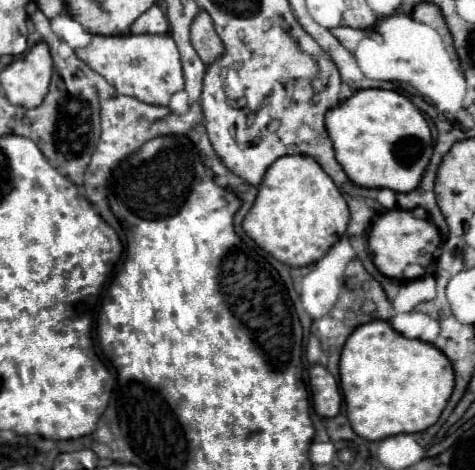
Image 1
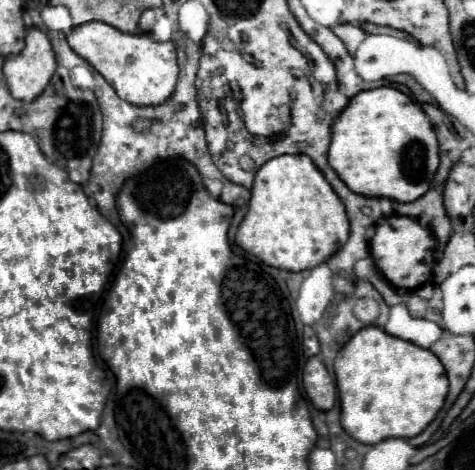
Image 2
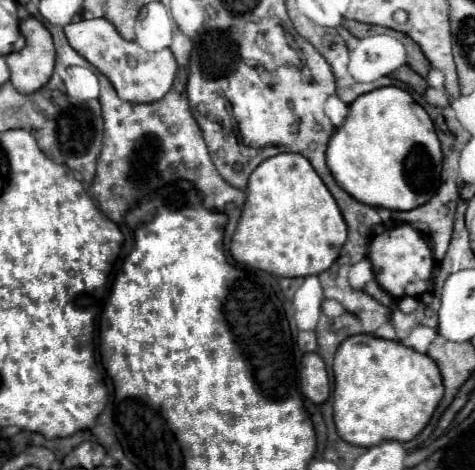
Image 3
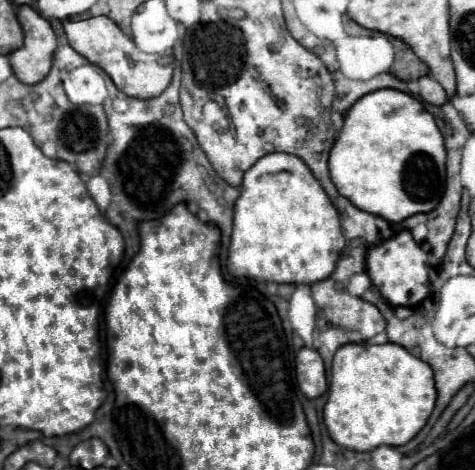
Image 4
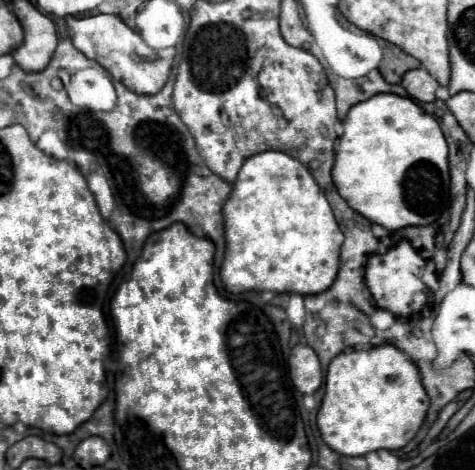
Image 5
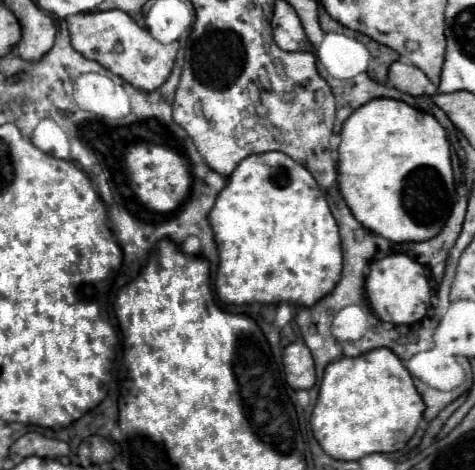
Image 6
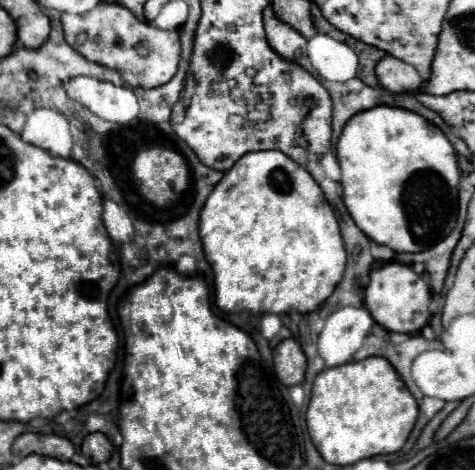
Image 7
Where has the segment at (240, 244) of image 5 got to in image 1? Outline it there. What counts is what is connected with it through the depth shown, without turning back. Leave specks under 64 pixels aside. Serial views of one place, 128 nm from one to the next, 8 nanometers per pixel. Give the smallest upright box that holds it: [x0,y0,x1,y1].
[242,154,348,268]

